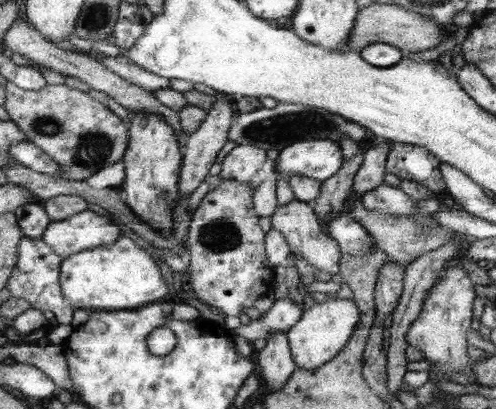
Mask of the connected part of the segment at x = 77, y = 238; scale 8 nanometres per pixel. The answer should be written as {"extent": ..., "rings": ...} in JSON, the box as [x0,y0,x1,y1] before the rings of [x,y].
{"extent":[40,209,122,259],"rings":[[[91,209],[79,212],[66,220],[51,222],[45,234],[40,239],[49,243],[54,250],[62,255],[64,259],[72,254],[83,250],[99,248],[99,246],[109,246],[115,244],[122,235],[121,227],[113,220],[108,220],[105,216],[96,214]]]}

